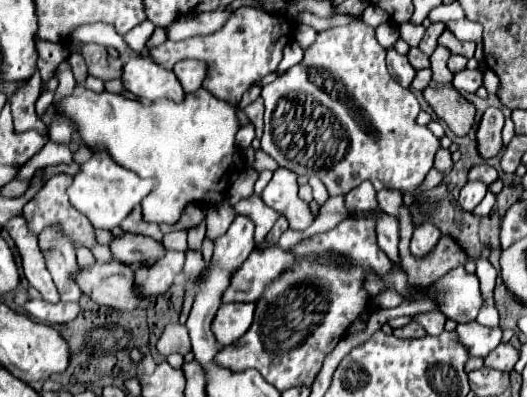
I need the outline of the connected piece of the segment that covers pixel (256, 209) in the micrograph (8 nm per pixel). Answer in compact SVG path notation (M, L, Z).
M259 196L245 198L245 200L237 202L233 208L237 214L245 214L255 222L255 242L257 244L261 244L265 240L273 222L281 216L281 212L273 212L271 208L267 208Z

